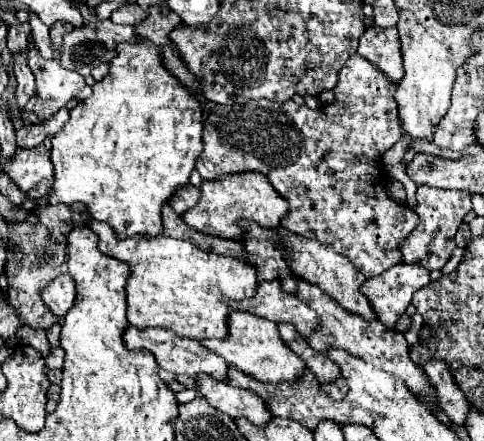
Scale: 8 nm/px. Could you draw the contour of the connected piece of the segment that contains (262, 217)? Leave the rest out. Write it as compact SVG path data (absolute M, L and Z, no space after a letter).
M242 172L242 174L228 174L226 178L206 180L200 186L200 200L194 208L182 214L182 220L192 226L194 230L218 238L232 238L236 240L242 234L236 220L254 220L264 228L276 228L288 210L288 202L276 194L268 178L260 172Z

